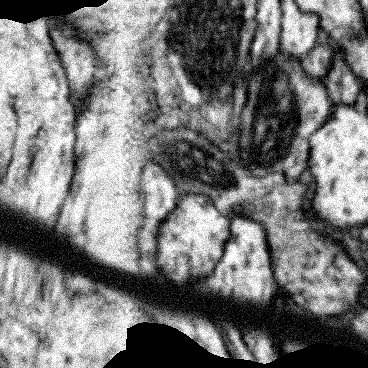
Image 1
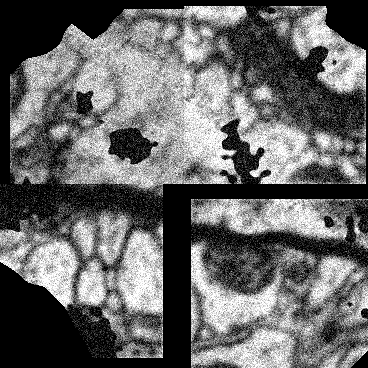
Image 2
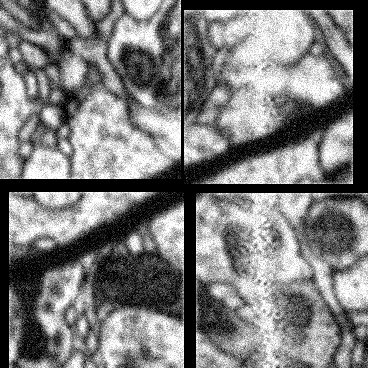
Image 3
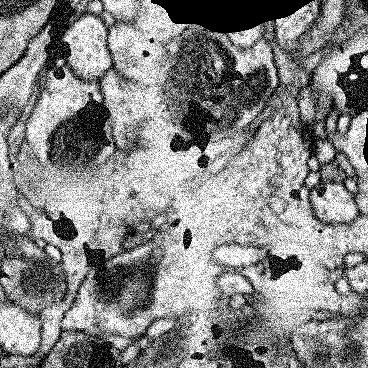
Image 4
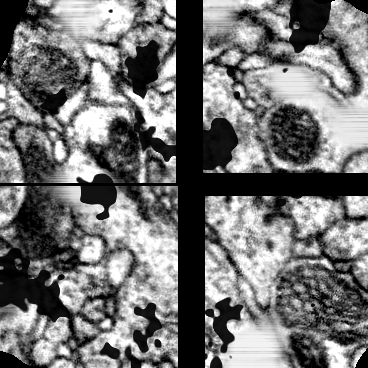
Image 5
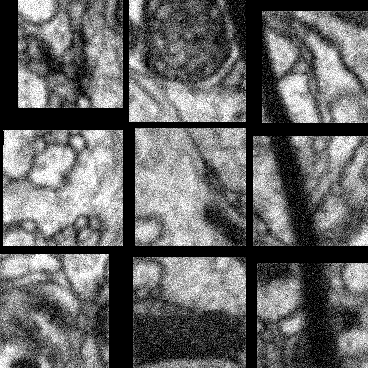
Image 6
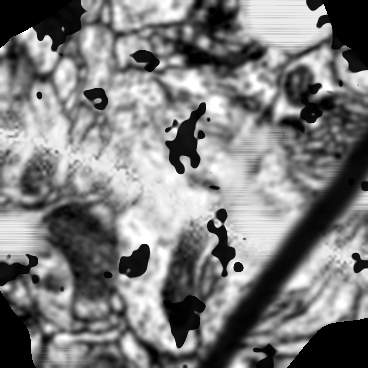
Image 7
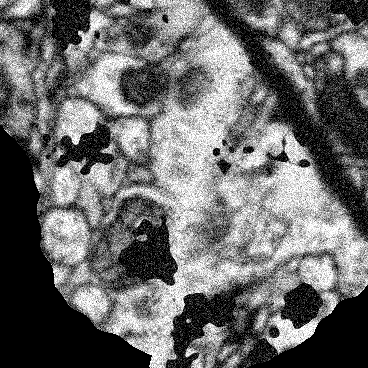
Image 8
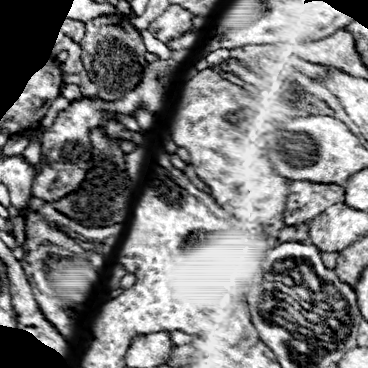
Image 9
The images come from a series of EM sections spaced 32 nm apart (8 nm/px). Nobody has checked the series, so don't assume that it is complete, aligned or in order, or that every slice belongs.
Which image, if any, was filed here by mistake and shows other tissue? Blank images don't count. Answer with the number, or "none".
1

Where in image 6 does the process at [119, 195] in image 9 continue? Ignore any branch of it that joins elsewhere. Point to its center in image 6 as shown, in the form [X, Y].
[150, 333]

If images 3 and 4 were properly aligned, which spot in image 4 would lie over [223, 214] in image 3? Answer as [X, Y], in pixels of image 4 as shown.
[151, 256]

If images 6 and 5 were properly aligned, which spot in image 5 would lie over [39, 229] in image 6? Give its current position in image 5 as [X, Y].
[81, 362]

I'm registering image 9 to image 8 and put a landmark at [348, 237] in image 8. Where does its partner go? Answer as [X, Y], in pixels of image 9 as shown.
[119, 321]

